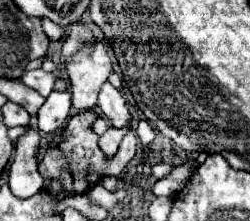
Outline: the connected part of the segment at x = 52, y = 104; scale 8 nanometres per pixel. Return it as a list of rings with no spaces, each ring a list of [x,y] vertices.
[[[55,67],[53,71],[55,81],[63,81],[65,89],[63,91],[53,91],[47,101],[43,103],[43,107],[37,113],[37,127],[41,133],[53,133],[57,129],[61,129],[71,113],[71,95],[69,95],[69,77],[65,75],[65,71],[61,71],[59,67]]]

